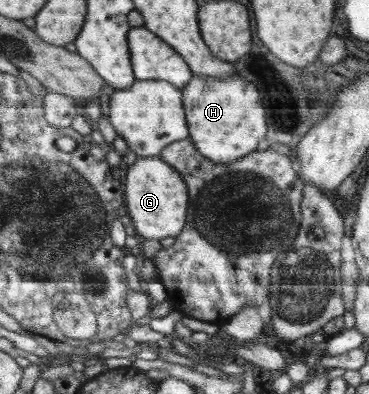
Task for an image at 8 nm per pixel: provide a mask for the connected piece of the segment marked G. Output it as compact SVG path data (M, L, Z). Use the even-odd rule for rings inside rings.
M159 156L138 157L129 166L126 182L127 216L132 220L135 232L145 239L167 240L180 234L186 223L189 205L186 183L177 169Z

